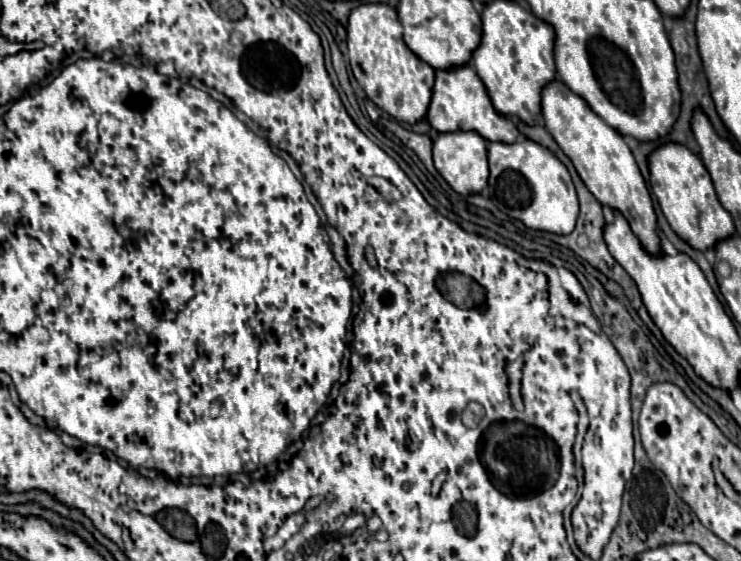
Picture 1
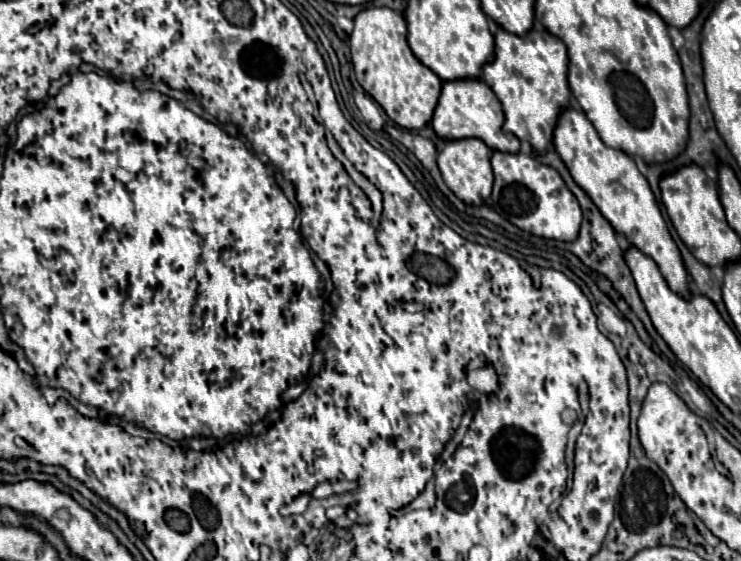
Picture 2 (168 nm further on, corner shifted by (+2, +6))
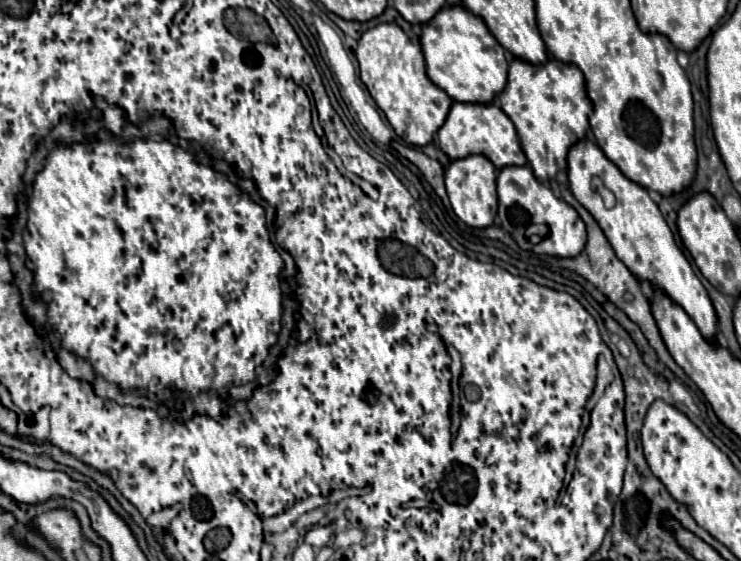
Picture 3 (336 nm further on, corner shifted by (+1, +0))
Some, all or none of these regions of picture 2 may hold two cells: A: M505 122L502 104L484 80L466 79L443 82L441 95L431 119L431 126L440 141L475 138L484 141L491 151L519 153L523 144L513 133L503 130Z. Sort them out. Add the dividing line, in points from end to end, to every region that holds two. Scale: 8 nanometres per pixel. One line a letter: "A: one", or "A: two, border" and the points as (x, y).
A: one

